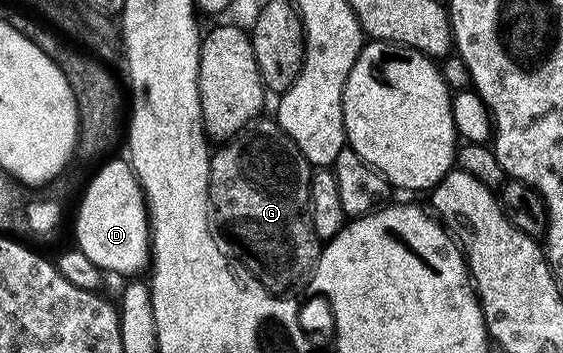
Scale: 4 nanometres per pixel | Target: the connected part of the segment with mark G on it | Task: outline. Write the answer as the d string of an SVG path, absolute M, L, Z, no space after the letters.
M258 119L249 126L254 137L231 137L213 150L210 159L210 199L208 216L211 230L223 233L238 244L246 265L258 276L257 284L271 291L286 291L289 285L305 278L318 261L320 239L310 218L310 175L312 166L295 146L292 138L283 133L277 120Z

